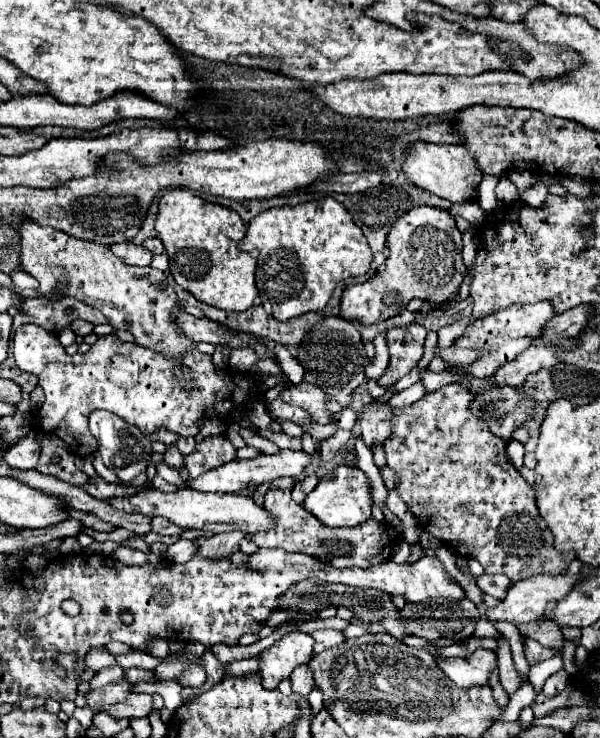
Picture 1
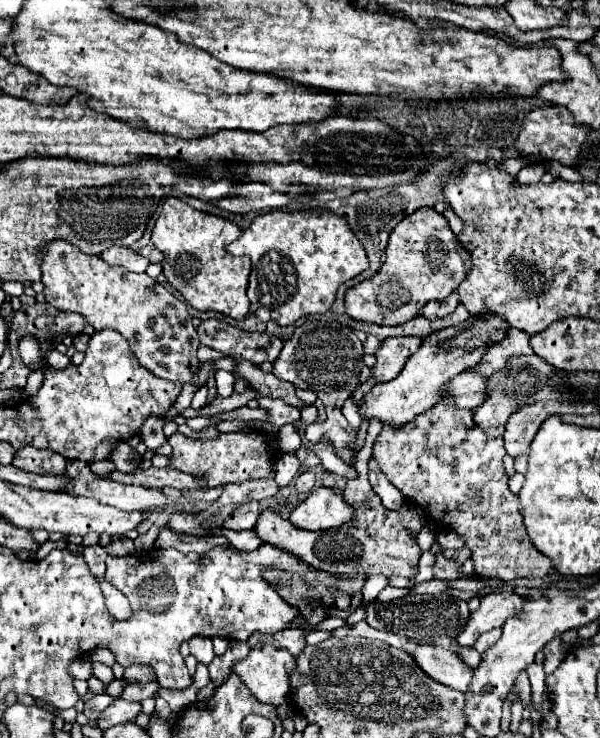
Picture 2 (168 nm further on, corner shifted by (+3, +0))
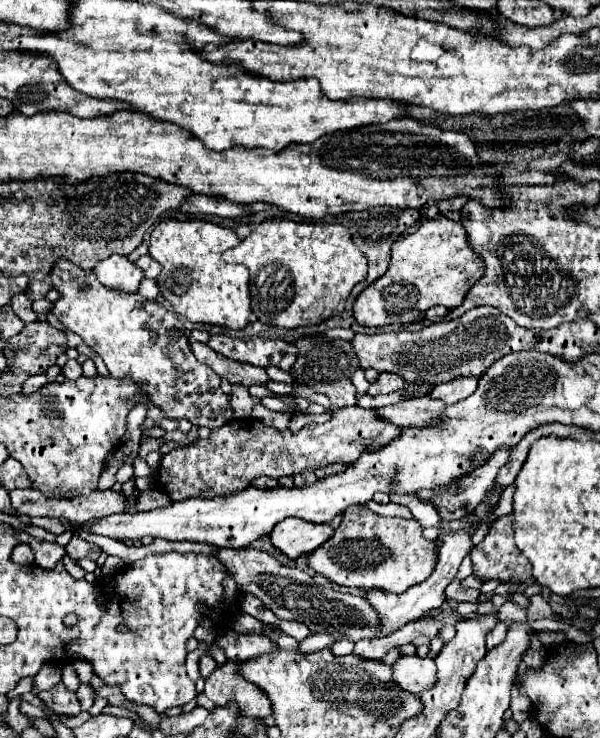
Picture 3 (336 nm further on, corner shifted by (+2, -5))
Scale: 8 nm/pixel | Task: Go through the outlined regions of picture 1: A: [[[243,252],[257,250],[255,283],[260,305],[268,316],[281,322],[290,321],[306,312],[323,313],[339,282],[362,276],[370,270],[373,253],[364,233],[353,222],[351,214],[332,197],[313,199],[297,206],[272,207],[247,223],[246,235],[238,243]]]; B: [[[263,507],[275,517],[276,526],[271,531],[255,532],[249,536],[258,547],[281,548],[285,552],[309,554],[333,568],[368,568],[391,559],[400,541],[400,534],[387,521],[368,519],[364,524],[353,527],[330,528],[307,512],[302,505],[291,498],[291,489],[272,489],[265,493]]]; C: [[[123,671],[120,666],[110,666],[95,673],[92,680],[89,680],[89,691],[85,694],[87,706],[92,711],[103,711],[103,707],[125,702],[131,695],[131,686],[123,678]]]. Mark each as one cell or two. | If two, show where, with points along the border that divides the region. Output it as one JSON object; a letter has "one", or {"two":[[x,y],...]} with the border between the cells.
{"A":"one","B":"one","C":"one"}

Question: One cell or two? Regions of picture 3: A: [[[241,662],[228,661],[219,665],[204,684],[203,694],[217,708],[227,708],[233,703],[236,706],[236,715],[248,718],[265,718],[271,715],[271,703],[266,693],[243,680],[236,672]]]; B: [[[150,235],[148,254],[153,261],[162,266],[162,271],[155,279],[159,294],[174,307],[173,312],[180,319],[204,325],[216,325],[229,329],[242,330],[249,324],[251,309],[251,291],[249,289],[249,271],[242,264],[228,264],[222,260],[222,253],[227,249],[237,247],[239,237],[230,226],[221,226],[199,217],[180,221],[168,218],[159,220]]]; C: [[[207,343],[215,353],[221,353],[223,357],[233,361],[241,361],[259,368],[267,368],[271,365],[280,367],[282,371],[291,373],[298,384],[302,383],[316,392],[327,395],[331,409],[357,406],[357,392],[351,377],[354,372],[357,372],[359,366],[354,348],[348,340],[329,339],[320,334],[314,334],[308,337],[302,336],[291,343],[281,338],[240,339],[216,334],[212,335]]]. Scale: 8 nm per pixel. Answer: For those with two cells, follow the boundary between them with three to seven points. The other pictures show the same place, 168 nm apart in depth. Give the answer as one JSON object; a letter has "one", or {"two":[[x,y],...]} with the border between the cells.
{"A":"one","B":"one","C":{"two":[[295,342],[298,353],[296,362],[292,367],[292,372]]}}

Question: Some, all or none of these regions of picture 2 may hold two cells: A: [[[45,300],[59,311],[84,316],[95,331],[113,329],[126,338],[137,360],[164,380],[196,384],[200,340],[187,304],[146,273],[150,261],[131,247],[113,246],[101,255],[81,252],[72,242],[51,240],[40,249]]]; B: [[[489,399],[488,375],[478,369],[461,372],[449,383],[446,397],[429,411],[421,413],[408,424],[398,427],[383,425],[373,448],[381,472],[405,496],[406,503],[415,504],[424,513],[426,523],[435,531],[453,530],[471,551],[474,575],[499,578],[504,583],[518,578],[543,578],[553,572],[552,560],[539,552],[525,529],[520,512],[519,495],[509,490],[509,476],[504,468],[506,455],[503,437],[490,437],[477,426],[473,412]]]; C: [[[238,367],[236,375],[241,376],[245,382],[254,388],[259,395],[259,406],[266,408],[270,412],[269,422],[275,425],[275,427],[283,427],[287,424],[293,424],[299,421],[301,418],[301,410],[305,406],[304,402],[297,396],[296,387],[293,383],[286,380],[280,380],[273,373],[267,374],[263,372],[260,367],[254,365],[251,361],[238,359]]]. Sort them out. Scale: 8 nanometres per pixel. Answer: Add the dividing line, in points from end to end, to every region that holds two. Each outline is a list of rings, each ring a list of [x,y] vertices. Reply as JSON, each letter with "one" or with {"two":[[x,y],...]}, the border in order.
{"A":{"two":[[99,255],[112,265],[121,265],[129,271],[145,273]]},"B":{"two":[[446,396],[451,395],[460,407],[467,407],[473,410]]},"C":{"two":[[259,397],[267,396],[282,399],[300,411]]}}

